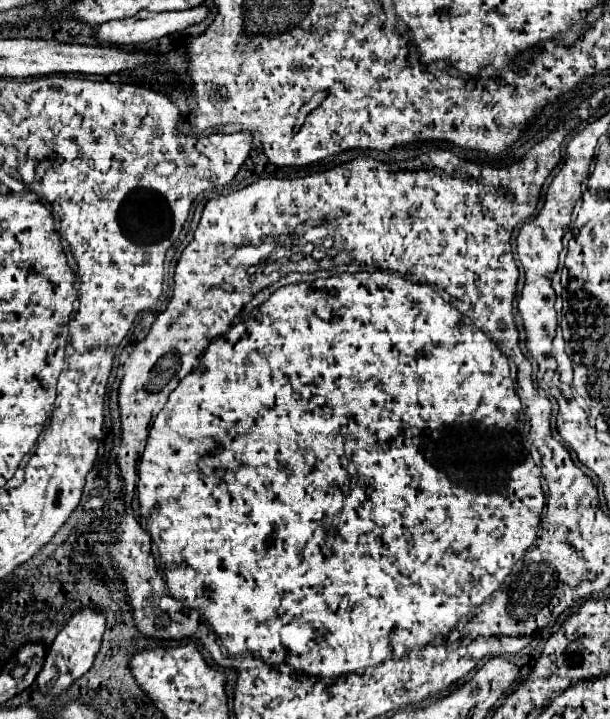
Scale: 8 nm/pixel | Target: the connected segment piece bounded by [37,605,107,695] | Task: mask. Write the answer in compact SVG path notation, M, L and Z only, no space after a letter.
M87 605L87 607L81 607L67 623L65 627L59 631L59 635L55 637L55 641L51 643L49 651L47 651L47 659L45 659L45 667L43 671L37 675L37 683L39 683L39 689L43 693L53 693L53 695L59 695L63 693L75 679L79 679L81 675L85 675L91 665L93 665L93 659L101 647L101 641L103 641L103 633L105 633L105 625L107 625L107 619L103 615L101 609L93 607L93 605Z

